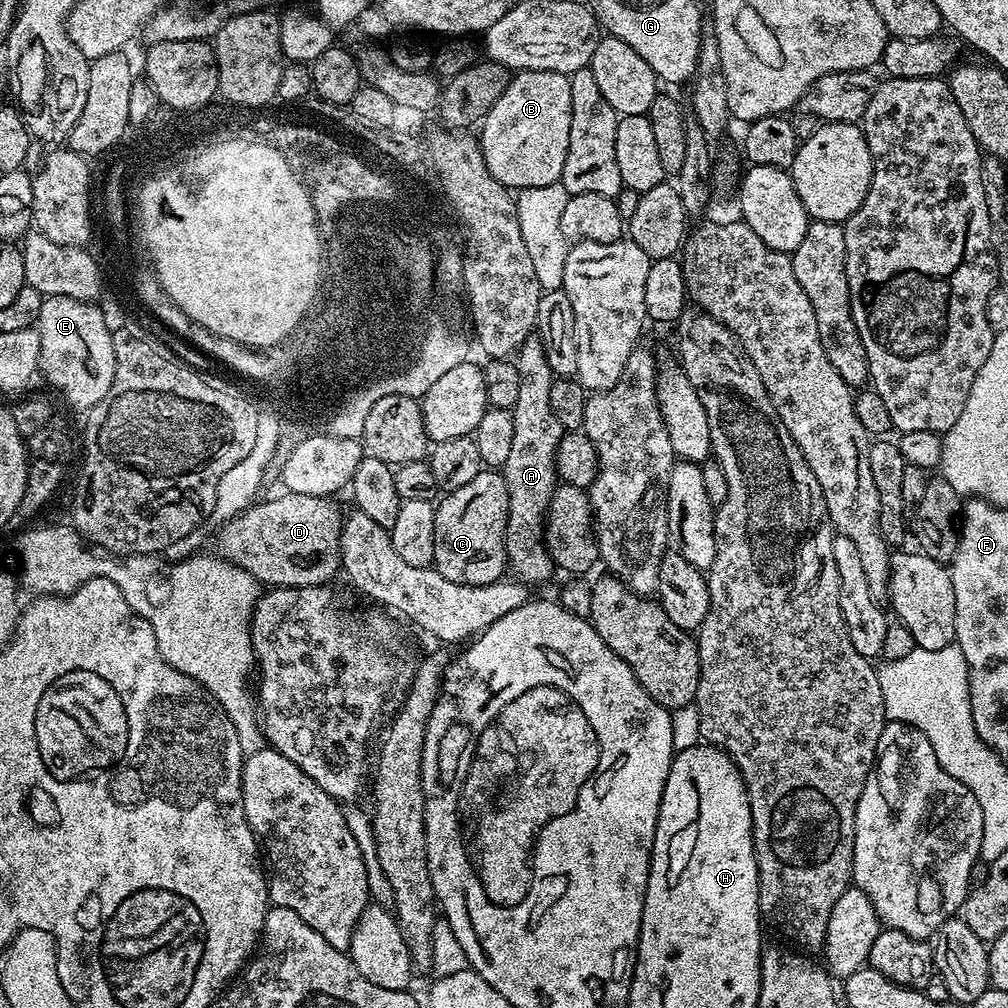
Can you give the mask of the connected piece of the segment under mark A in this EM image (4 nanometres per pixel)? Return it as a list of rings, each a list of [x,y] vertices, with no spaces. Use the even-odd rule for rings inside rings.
[[[530,335],[524,340],[514,363],[519,372],[519,386],[518,396],[512,408],[513,445],[509,457],[500,469],[506,482],[508,498],[504,549],[507,552],[507,567],[513,577],[521,583],[533,586],[532,584],[546,581],[556,570],[543,541],[544,521],[547,519],[549,502],[552,501],[558,487],[556,456],[559,442],[566,430],[550,407],[550,387],[556,377],[546,360],[538,335]]]

